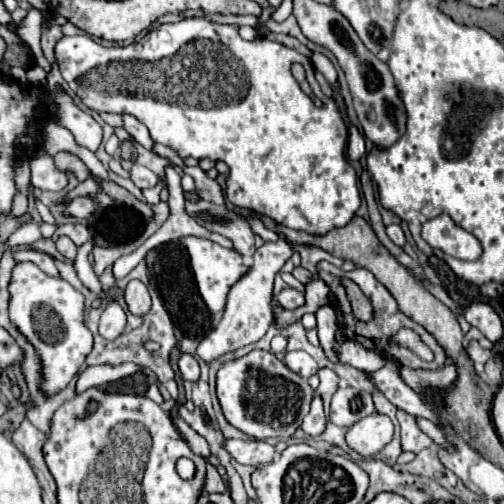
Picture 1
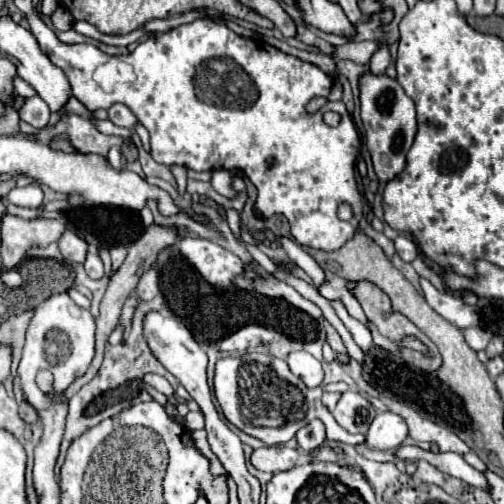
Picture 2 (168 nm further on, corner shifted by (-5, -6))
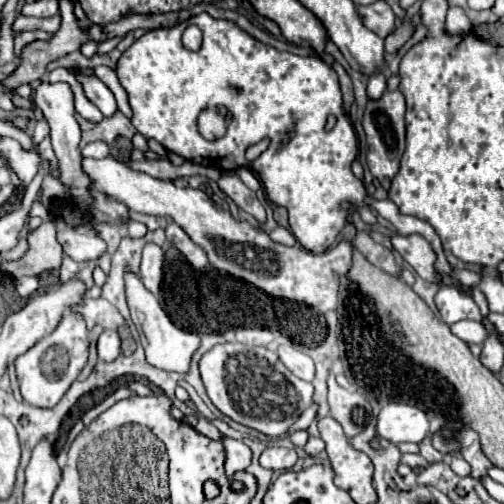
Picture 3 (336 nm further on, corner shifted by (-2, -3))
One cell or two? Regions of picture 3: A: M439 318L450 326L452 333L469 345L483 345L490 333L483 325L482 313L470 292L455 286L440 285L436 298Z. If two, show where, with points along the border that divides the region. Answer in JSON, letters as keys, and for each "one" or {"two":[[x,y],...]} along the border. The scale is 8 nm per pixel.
{"A":{"two":[[480,322],[473,319],[463,319],[454,322],[450,326]]}}

